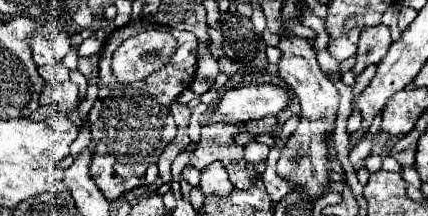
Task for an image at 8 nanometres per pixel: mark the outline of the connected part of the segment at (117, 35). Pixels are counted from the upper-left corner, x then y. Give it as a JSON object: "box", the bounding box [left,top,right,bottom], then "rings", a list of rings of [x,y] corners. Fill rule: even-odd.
{"box":[88,19,198,199],"rings":[[[140,19],[124,27],[118,27],[108,37],[108,41],[103,44],[100,58],[100,83],[98,83],[100,93],[88,115],[92,129],[92,143],[96,149],[90,165],[90,175],[106,199],[116,199],[118,195],[144,185],[144,173],[148,165],[158,163],[158,157],[164,151],[164,147],[176,137],[176,123],[174,115],[170,113],[170,103],[184,89],[190,87],[196,73],[196,49],[198,49],[196,37],[188,31],[168,29],[176,37],[178,47],[172,55],[172,61],[166,63],[166,67],[162,67],[158,73],[152,73],[142,81],[128,85],[112,79],[111,56],[120,45],[120,41],[132,37],[132,25],[160,27],[158,23]]]}

